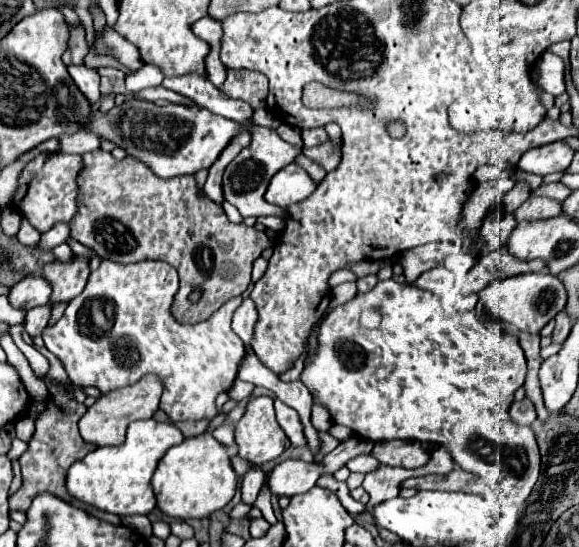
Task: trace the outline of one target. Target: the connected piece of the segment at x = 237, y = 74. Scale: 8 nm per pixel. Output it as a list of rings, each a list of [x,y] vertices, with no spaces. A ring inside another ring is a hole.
[[[227,70],[227,80],[221,90],[231,96],[245,100],[253,110],[265,106],[267,98],[267,78],[261,72],[251,70]]]

